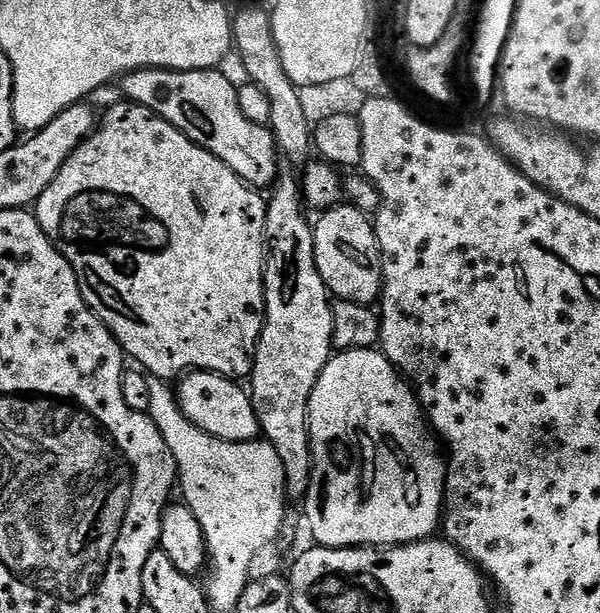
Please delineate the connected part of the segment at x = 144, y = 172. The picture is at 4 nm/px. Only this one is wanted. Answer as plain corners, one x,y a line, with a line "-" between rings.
132,102
120,103
106,116
100,117
93,133
66,158
65,165
61,167
59,174
55,174
51,186
47,186
47,190
43,190
43,194
37,199
35,215
39,226
75,270
79,290
89,309
109,327
109,333
117,339
122,353
130,361
138,360
142,364
138,365
149,376
173,382
173,379
176,381
190,370
200,370
218,372
220,376
230,378
248,377
253,370
253,355
257,352
257,343
265,325
266,197
261,197
264,195
258,189
240,180
223,161
215,158
215,154
187,139
162,116

